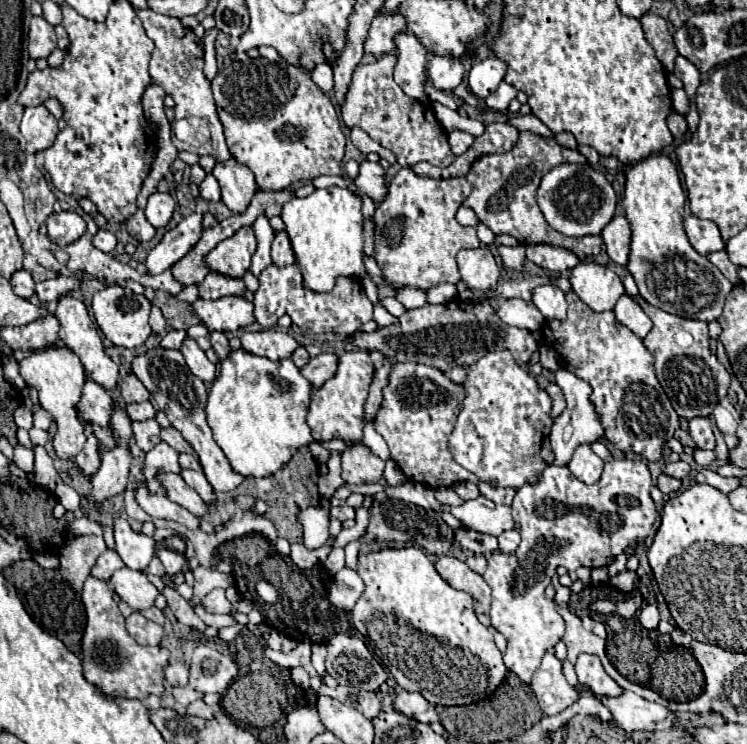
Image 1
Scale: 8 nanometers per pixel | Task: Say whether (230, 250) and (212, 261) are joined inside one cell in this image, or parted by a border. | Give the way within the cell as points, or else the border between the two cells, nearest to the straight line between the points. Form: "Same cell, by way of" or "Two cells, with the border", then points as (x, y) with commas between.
Same cell, by way of (220, 253)

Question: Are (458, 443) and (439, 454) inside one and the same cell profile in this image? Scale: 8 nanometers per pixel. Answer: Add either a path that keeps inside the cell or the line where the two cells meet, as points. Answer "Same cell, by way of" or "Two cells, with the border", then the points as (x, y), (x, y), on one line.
Two cells, with the border (461, 404), (460, 413), (458, 414), (453, 432), (448, 438), (448, 448), (453, 454), (453, 459), (461, 467), (476, 475), (477, 479)

